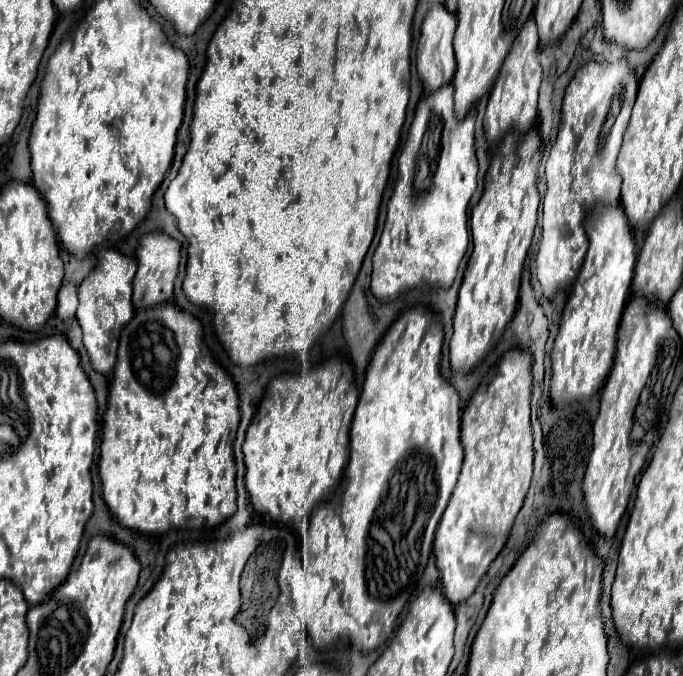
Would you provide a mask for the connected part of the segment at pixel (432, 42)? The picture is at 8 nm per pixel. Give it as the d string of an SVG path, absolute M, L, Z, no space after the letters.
M435 3L431 5L429 13L423 19L421 25L421 39L417 45L417 73L423 81L425 91L437 91L441 85L451 83L453 75L455 75L455 55L453 55L453 45L451 45L451 37L455 35L455 15L449 13L445 9L445 5Z

